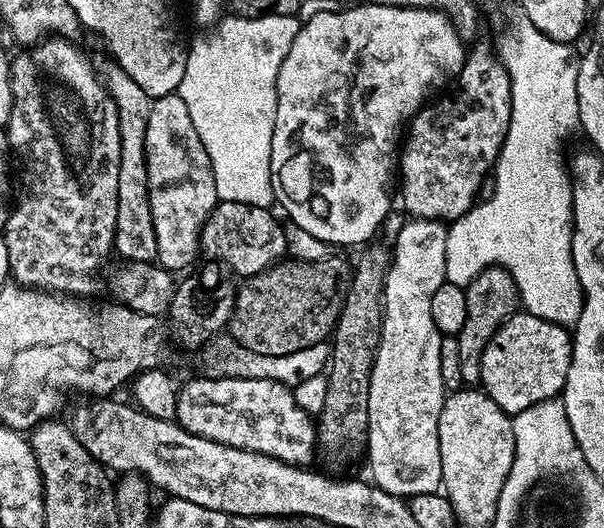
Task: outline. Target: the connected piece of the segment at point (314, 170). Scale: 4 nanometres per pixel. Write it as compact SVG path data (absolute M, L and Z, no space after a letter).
M361 2L357 8L344 8L341 12L327 12L321 10L316 16L307 20L301 27L300 32L293 40L290 46L289 53L286 54L285 60L281 64L280 72L276 78L276 100L277 100L277 116L274 122L273 142L270 146L270 174L272 175L272 188L275 196L275 203L281 204L284 207L284 212L305 232L308 236L313 236L316 240L321 240L324 244L360 244L371 241L376 231L380 228L380 223L388 216L388 207L392 204L392 192L394 196L394 169L398 164L398 145L402 140L402 133L405 131L406 125L425 107L424 104L428 100L428 95L431 94L435 88L440 88L448 79L459 77L460 72L464 69L464 62L466 59L466 47L464 48L465 41L456 29L455 24L449 19L443 11L434 8L399 8L398 6L384 6L384 5L370 5L367 2Z

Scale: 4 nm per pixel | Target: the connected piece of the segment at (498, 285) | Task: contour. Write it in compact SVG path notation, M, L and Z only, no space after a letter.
M493 266L484 269L467 289L468 298L466 300L467 312L466 322L459 325L458 339L460 342L460 361L462 362L462 372L464 384L476 386L480 384L480 359L484 353L484 348L490 342L492 335L500 329L500 325L509 316L515 316L521 307L522 301L520 292L516 288L516 282L505 268Z

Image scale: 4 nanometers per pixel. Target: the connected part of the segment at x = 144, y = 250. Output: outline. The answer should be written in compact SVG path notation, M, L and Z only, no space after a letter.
M112 58L106 59L102 83L108 96L114 102L118 114L118 130L120 131L120 169L118 170L118 210L116 218L115 255L121 256L124 262L155 261L156 239L154 238L154 222L150 218L150 202L148 201L148 183L146 182L146 122L150 97L143 92L140 85L130 78L130 74Z

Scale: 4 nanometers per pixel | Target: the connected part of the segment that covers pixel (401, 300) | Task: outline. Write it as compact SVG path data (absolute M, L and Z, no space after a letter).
M409 219L409 224L400 228L396 236L396 250L390 256L390 267L384 281L384 325L380 327L380 345L376 347L376 358L372 362L372 377L370 378L370 394L368 395L368 438L366 453L368 464L372 467L371 483L388 492L390 495L411 498L427 492L440 492L443 485L442 455L439 450L439 414L442 412L446 389L442 378L442 328L436 323L432 313L434 294L448 279L448 228L439 220Z

